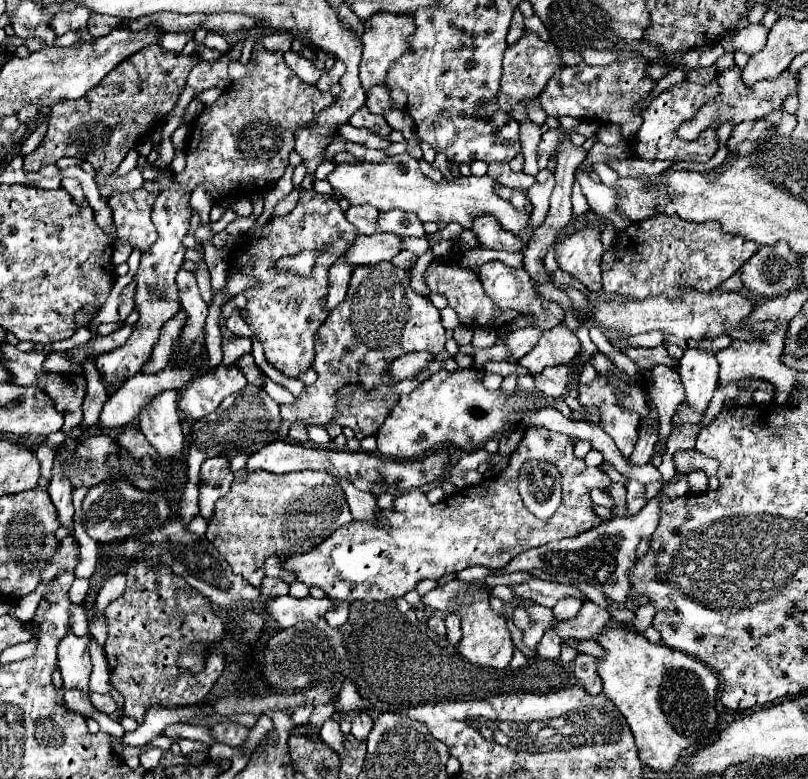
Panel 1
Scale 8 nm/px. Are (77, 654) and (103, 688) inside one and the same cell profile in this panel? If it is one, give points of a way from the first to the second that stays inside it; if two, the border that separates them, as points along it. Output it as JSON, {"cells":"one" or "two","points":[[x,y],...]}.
{"cells":"two","points":[[91,637],[90,642],[88,644],[88,650],[90,653],[90,658],[93,667],[89,682],[89,688],[92,693]]}

